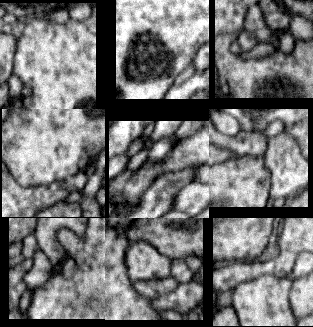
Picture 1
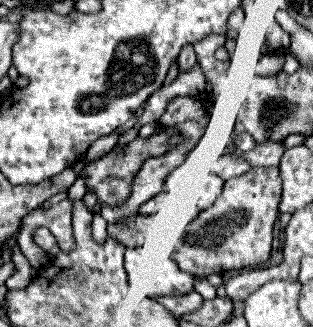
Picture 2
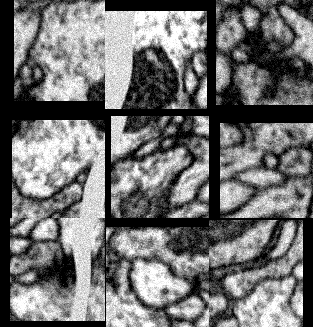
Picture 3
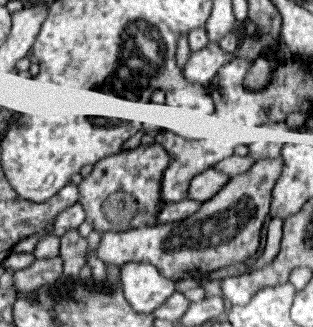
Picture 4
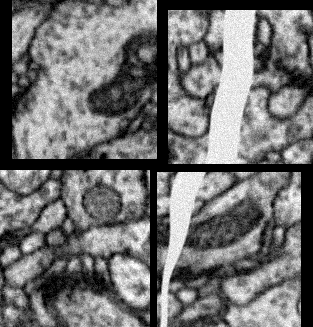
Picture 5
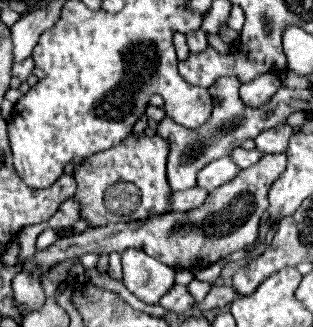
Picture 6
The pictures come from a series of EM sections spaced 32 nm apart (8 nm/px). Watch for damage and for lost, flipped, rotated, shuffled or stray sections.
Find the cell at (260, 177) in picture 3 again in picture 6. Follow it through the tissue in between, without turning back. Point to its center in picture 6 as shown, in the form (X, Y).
(245, 159)

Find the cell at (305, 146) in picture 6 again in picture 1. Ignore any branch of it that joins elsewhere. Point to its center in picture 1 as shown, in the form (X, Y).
(290, 172)

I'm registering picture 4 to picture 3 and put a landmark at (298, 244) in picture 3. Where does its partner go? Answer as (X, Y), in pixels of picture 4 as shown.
(288, 247)

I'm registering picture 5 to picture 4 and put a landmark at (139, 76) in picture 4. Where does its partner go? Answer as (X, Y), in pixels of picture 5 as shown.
(139, 81)

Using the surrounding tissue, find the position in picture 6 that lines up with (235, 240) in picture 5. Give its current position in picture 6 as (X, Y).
(236, 231)

